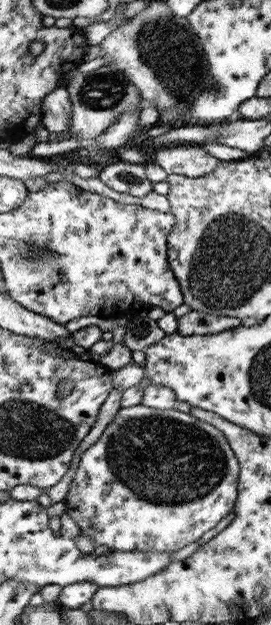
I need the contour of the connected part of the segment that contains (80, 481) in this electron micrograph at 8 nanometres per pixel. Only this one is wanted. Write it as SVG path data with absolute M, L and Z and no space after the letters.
M142 404L121 410L103 437L86 451L65 502L81 533L97 540L101 550L171 554L197 541L234 509L238 473L236 455L220 428L177 408L157 410Z

